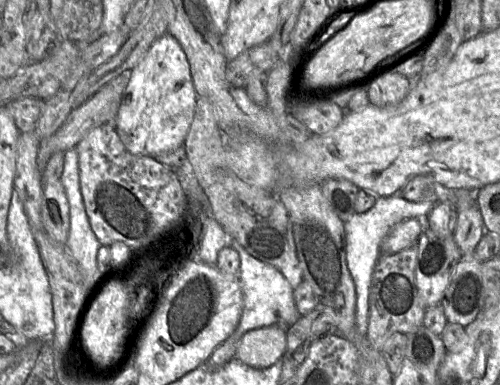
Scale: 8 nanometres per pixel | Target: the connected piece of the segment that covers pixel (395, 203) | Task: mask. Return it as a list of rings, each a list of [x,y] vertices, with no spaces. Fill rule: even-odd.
[[[401,195],[378,197],[375,205],[369,211],[354,214],[344,223],[347,266],[357,293],[356,325],[359,333],[367,335],[370,316],[371,280],[378,258],[381,255],[381,243],[384,237],[395,224],[405,219],[419,216],[427,216],[428,219],[429,213],[437,202],[437,199],[431,199],[415,203],[405,200]]]

